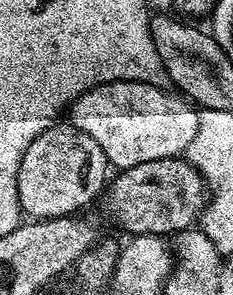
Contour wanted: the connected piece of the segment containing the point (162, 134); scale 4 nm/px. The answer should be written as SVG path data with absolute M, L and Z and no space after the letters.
M142 80L102 82L84 92L69 105L68 123L83 131L88 137L95 138L103 154L108 156L108 163L117 170L139 166L139 162L155 162L163 158L181 156L191 138L195 138L195 130L199 124L198 109L176 91L164 92L163 89L164 87L156 84L144 84Z

